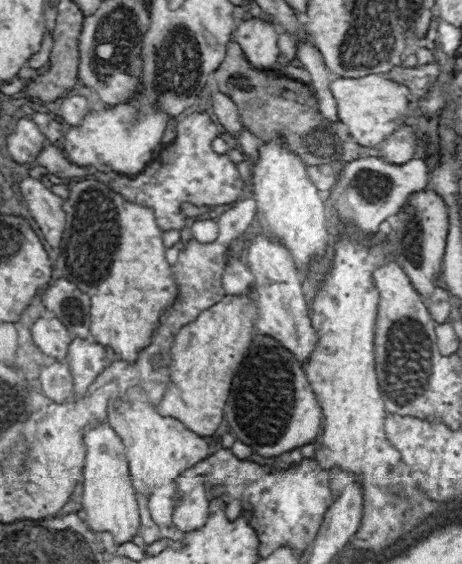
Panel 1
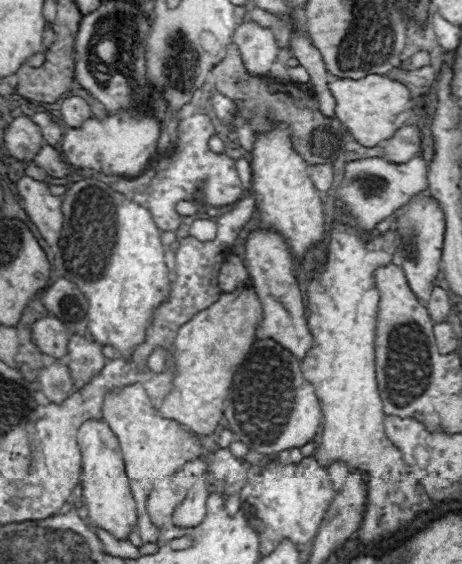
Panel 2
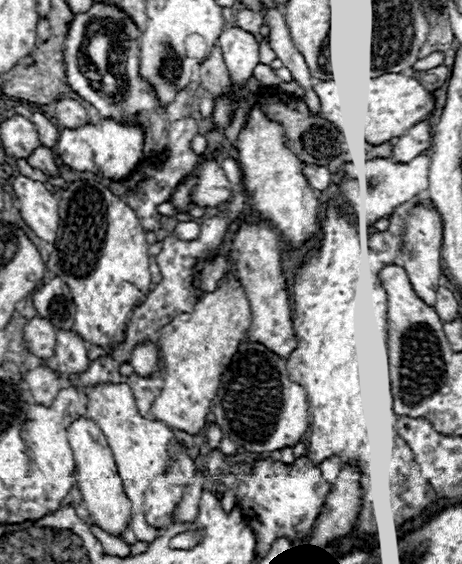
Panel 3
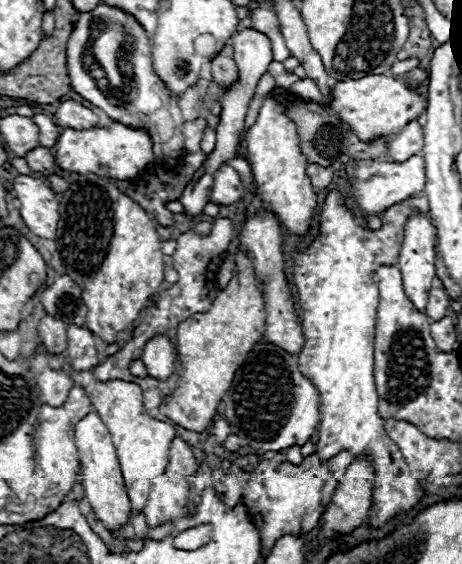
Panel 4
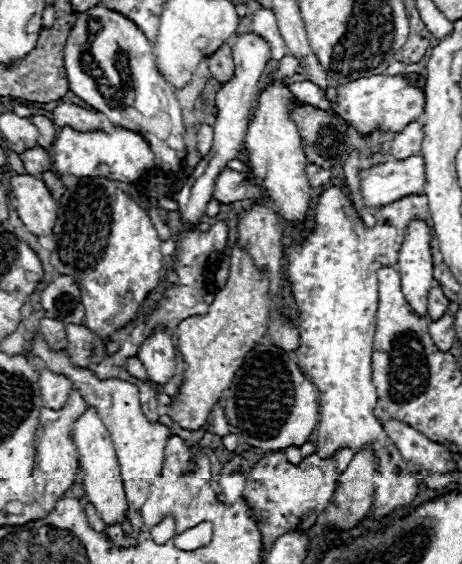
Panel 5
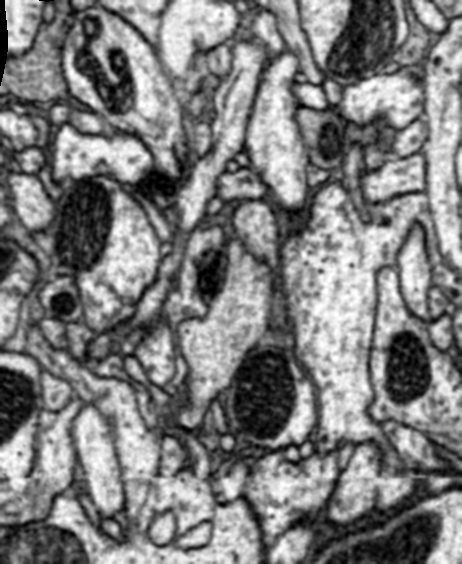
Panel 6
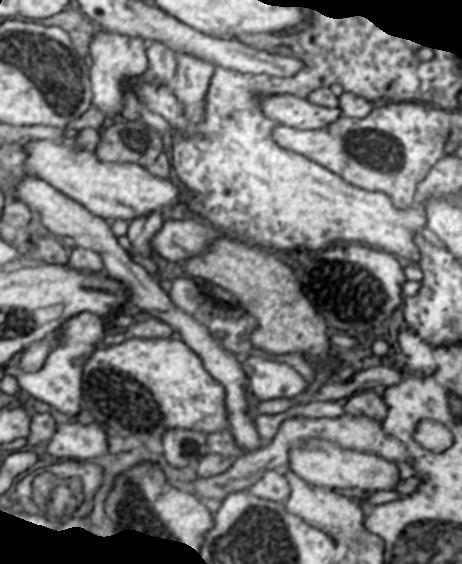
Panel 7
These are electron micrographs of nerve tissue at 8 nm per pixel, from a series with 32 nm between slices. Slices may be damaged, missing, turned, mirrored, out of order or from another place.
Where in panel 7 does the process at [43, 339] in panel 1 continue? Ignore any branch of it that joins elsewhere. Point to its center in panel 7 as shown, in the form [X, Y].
[211, 465]

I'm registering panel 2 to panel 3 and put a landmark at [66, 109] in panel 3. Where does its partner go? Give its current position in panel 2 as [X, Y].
[70, 109]

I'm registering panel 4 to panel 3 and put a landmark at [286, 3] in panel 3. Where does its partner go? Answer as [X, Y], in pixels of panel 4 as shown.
[303, 1]

